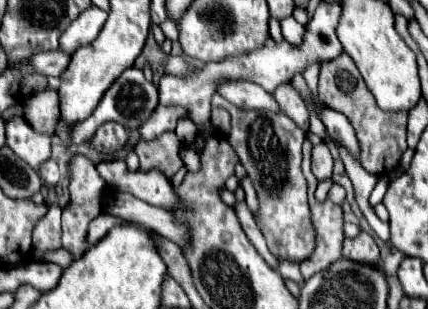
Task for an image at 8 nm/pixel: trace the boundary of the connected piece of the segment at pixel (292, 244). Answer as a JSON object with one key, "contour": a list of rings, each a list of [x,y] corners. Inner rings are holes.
{"contour":[[[213,97],[213,105],[219,105],[231,115],[231,131],[227,133],[229,145],[237,153],[241,165],[253,181],[257,191],[259,209],[255,223],[263,233],[267,247],[277,259],[301,263],[307,261],[315,245],[315,229],[311,225],[311,211],[307,203],[307,181],[301,173],[301,145],[305,133],[285,115],[271,111],[245,111],[223,99]]]}

